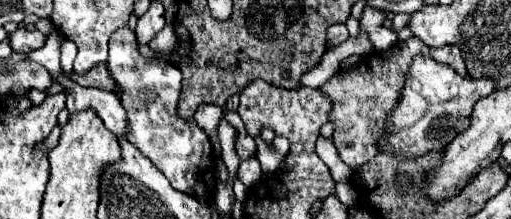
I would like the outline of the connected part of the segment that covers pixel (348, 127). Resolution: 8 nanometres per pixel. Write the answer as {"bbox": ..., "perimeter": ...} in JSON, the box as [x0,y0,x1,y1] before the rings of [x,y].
{"bbox":[321,38,469,168],"perimeter":[[[409,38],[405,42],[397,42],[395,46],[391,46],[389,50],[383,52],[371,52],[367,56],[361,56],[359,64],[355,64],[353,68],[343,68],[339,72],[335,72],[323,86],[321,92],[331,100],[333,108],[329,112],[329,120],[335,124],[335,134],[333,134],[333,144],[339,152],[339,158],[349,166],[349,168],[359,168],[365,162],[369,162],[373,156],[377,156],[377,140],[379,140],[379,132],[385,126],[385,116],[387,112],[391,112],[401,96],[403,90],[403,80],[407,74],[407,68],[413,60],[413,56],[417,54],[425,54],[435,58],[437,62],[449,64],[455,72],[459,72],[461,76],[469,78],[465,66],[463,66],[463,58],[461,58],[461,50],[457,46],[443,46],[443,48],[427,48],[419,38]]]}

